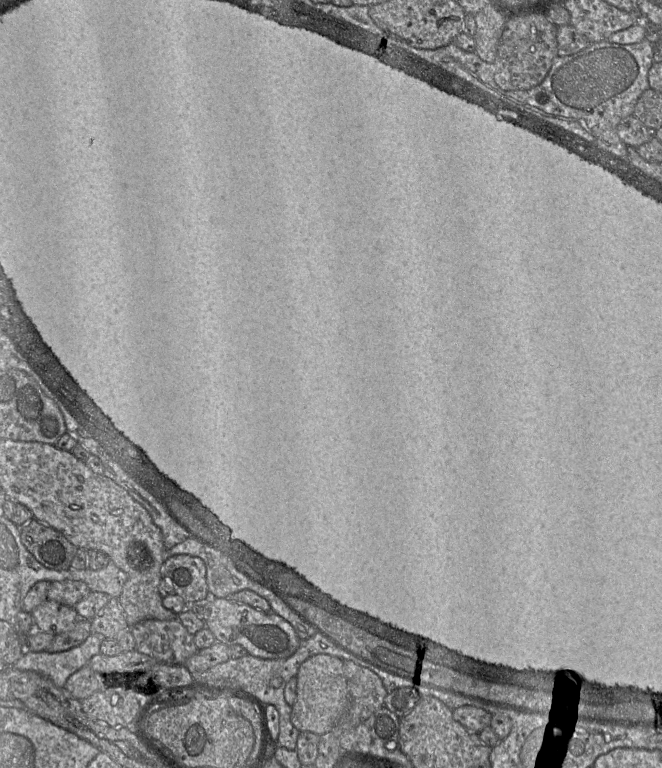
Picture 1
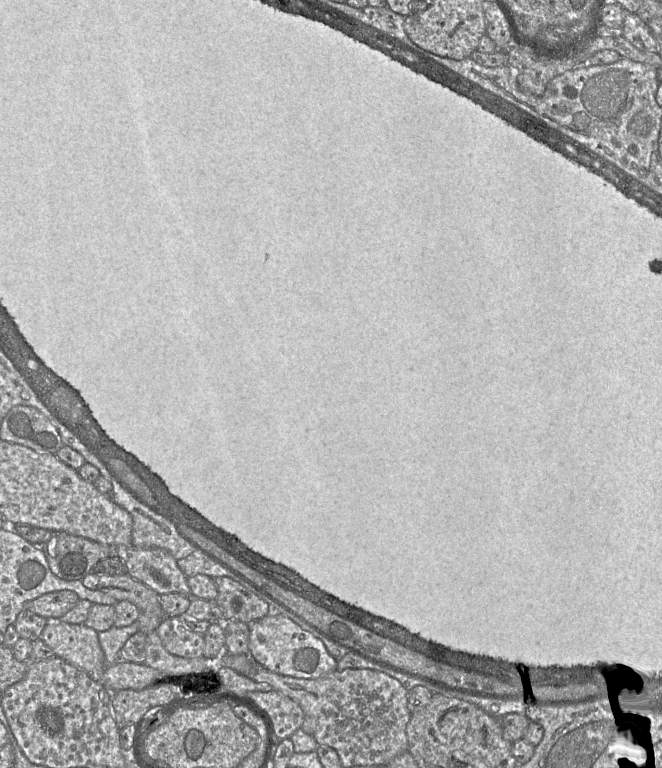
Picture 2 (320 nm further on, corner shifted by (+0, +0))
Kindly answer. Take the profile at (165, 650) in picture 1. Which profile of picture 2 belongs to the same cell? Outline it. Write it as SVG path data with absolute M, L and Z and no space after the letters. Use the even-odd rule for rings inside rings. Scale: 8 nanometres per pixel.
M184 616L165 617L156 629L168 652L184 658L204 655L204 635L185 626Z

